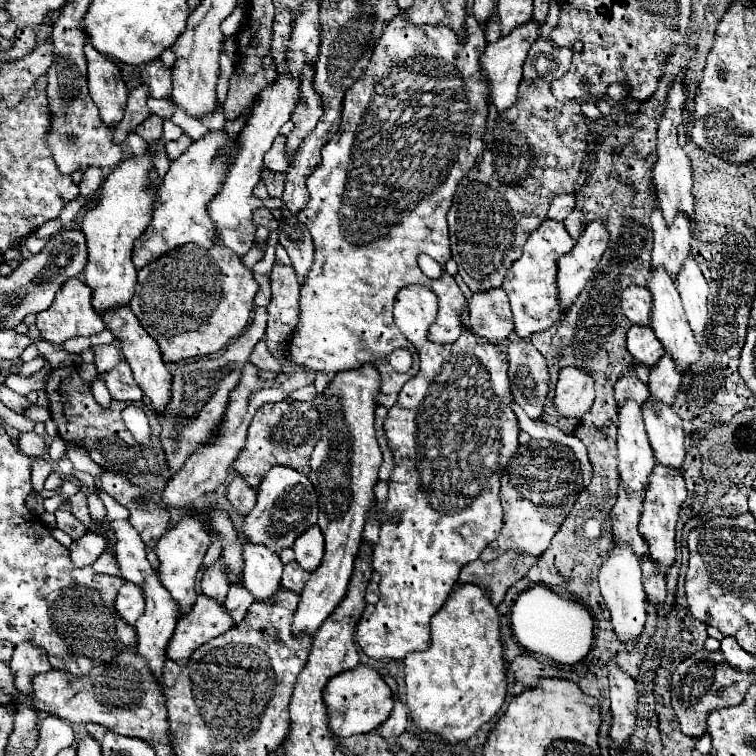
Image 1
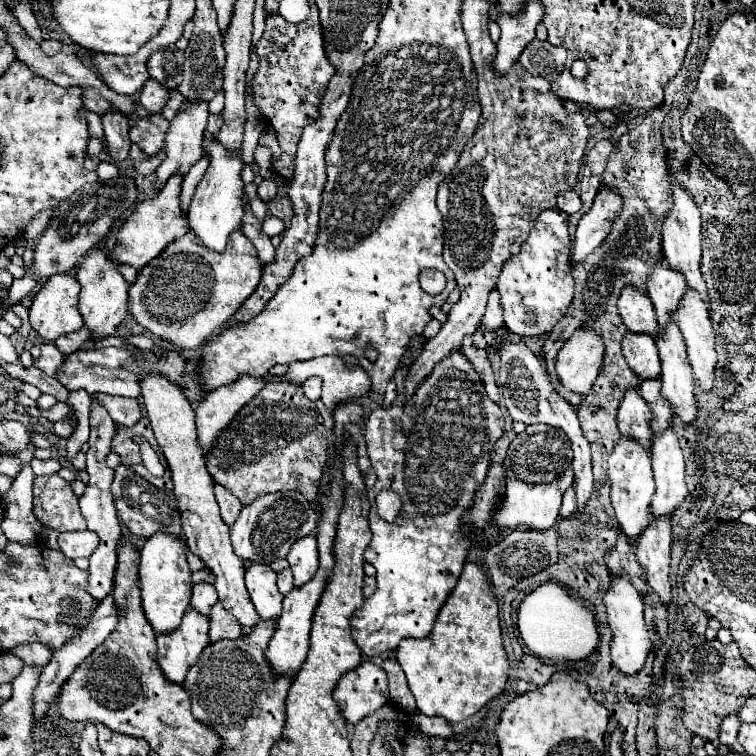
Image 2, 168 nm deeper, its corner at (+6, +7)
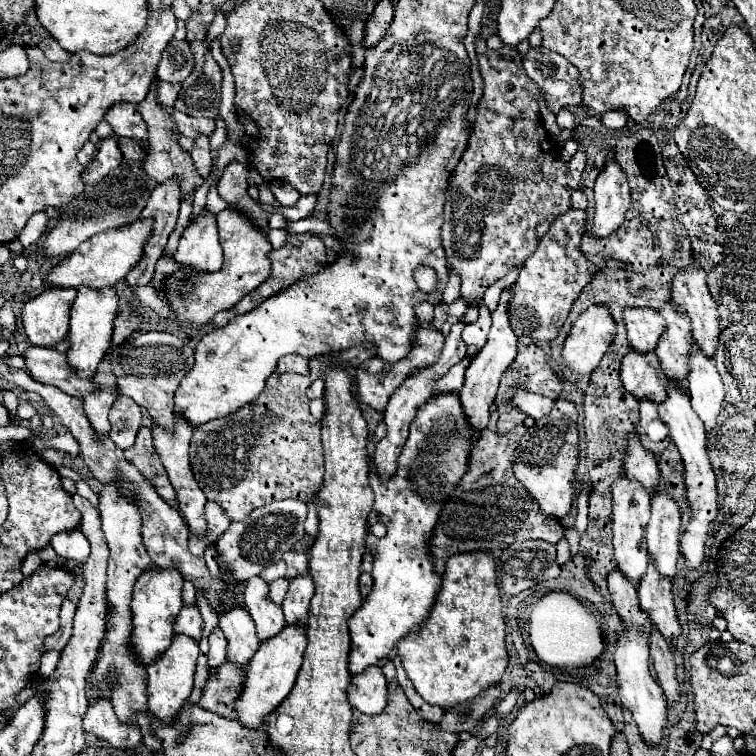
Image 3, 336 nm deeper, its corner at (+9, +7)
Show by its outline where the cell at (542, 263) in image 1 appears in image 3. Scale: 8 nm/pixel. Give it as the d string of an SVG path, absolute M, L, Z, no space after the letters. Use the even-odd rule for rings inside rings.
M568 210L566 214L560 214L560 218L550 224L550 230L540 238L534 254L524 262L524 266L520 266L516 282L506 288L512 294L512 302L508 304L508 316L516 336L530 336L542 342L554 340L568 318L572 302L580 296L582 288L594 276L596 266L592 266L580 254L584 218L586 212L582 210Z

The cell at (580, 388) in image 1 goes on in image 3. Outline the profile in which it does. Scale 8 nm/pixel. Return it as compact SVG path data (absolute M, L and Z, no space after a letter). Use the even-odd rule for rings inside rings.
M604 306L588 308L566 336L562 358L574 374L592 374L614 340L616 326Z

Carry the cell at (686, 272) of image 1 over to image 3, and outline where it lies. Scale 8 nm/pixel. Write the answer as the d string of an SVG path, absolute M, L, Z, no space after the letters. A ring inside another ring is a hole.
M696 342L690 344L688 354L688 392L692 398L692 408L704 422L706 430L712 430L720 414L724 388L714 360L706 356Z

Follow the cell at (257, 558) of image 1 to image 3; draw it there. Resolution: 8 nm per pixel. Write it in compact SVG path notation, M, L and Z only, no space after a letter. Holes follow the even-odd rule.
M260 576L246 580L244 604L256 622L256 632L260 640L272 638L274 634L278 634L278 630L284 628L286 620L282 608L268 598L268 582Z

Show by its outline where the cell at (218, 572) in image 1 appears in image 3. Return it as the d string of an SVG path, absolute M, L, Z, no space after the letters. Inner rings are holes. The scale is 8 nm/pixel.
M190 604L190 606L184 606L174 622L174 632L176 634L188 634L196 640L202 638L202 632L204 632L204 620L200 616L200 610L198 606Z

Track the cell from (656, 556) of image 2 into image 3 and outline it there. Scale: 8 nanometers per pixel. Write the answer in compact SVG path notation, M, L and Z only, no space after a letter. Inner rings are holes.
M650 558L648 570L638 584L638 600L642 610L648 612L650 620L660 628L664 638L672 642L680 634L680 624L676 618L670 586L672 580L668 580L668 576L662 576Z

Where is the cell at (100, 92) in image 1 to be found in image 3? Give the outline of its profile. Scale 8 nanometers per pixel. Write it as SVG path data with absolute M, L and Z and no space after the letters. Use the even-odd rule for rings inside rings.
M112 134L112 136L108 136L100 142L94 160L84 168L86 184L102 180L104 176L108 176L110 170L120 166L120 162L122 162L122 152L120 152L120 146L118 146L118 136Z

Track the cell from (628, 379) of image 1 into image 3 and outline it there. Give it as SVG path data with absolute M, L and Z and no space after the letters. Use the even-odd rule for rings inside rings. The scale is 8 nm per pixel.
M636 432L628 434L626 442L628 442L626 452L624 452L624 470L626 470L626 474L632 474L632 478L640 480L644 488L654 490L656 482L660 482L656 456L650 450L644 450Z

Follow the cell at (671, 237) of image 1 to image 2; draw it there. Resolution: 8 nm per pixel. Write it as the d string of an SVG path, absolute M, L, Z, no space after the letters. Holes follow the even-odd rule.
M665 260L653 266L653 274L647 282L647 294L655 306L659 328L667 328L671 314L679 308L679 302L687 290L683 274L671 270Z

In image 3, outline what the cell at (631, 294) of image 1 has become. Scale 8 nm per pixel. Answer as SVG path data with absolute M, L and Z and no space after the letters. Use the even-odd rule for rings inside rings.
M624 308L628 340L638 352L652 352L664 332L664 318L652 308Z

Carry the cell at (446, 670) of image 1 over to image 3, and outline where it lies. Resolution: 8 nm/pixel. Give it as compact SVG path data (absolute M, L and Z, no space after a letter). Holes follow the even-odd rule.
M472 552L472 554L460 554L460 556L456 554L456 558L448 558L442 590L436 598L436 604L432 606L430 618L426 620L426 624L422 624L418 634L412 634L410 638L402 638L396 648L402 666L408 678L412 680L416 692L428 704L448 710L474 700L490 686L500 682L508 664L504 636L506 636L506 626L502 616L500 590L496 586L494 558L488 552Z

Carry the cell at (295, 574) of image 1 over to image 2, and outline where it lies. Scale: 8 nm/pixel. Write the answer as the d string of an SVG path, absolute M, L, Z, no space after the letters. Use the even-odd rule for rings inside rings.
M289 568L277 574L277 588L279 588L281 594L289 594L291 592L291 588L293 588L293 574L291 574Z

